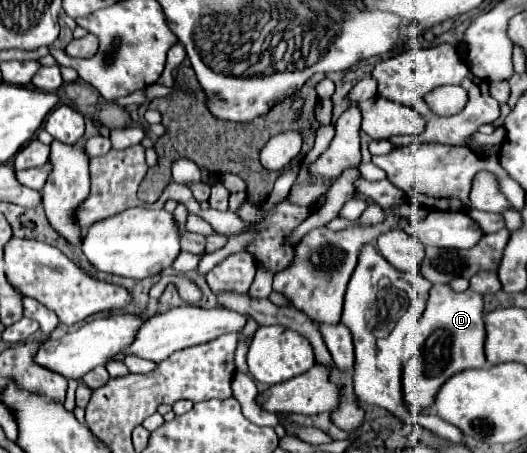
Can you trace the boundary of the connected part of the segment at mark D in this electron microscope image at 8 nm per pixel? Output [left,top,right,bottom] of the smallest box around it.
[402,284,484,408]

